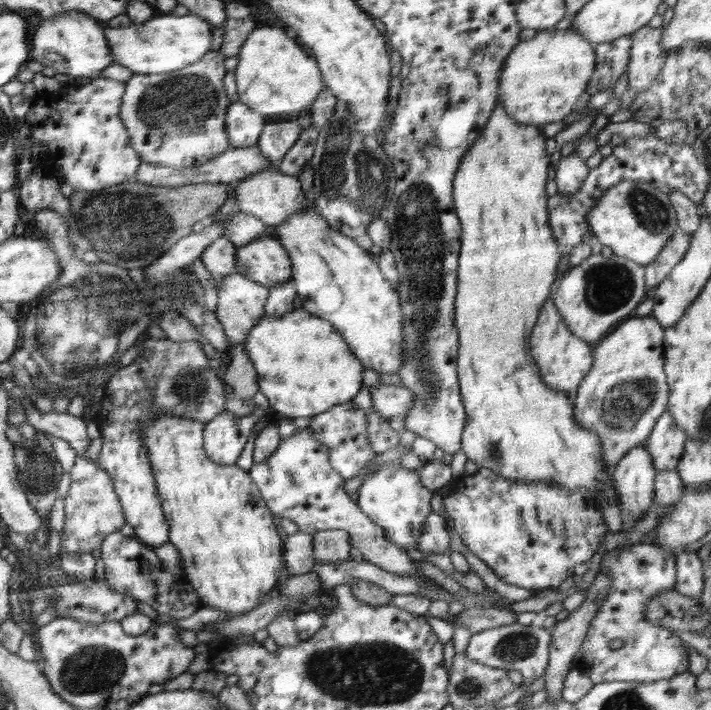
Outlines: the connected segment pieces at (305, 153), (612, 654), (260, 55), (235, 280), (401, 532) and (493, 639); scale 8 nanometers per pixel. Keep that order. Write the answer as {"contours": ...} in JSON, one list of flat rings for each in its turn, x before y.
{"contours":[[[313,125,302,130,300,138,296,140,296,144,284,155,277,170,284,174,298,177,309,164,309,160,314,154,319,135,320,130]],[[656,543,626,544,608,551,600,560,608,574,608,593,590,621,582,659,574,668,594,684,612,681,659,681,688,671,688,648,672,630,646,619,644,610,658,594,674,591,677,553]],[[259,24,257,28,252,30,252,34,248,34,244,46,240,48,240,55,236,57,239,62,237,68,234,69,239,101,262,114,271,122,291,121,297,118,300,110,310,109,314,98,322,90,327,90,315,58,308,56,302,50,299,41,289,38,285,31,286,28,279,24]],[[244,274,226,275,223,278,223,286,218,291,218,310,215,311,215,316,223,327,229,343,241,344,248,339,252,328,261,322,265,314,269,293,270,289,244,277]],[[399,461,378,464,376,465,376,469,372,470,372,473,364,476,362,485,357,492,357,503,359,504,362,512,364,512,364,514,366,514,372,522,381,526,382,530,384,530,384,535,388,538,388,540,403,549,408,547,418,548,417,539,420,537,422,528,424,528,426,517,433,512,432,506,430,505,433,491,428,490,428,488,420,482,418,470,409,471,406,467,402,468]],[[512,623,496,628,481,630,471,636,467,645,466,657,499,669,518,670,522,674,524,684,520,686,526,688,531,682,540,678,548,666,550,656,550,644,552,637,548,629,544,627,534,627,532,625,520,625]]]}

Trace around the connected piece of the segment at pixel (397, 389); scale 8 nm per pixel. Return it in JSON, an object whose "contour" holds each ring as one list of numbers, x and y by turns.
{"contour":[[380,382,376,388,369,389,372,394,374,410,385,418,403,416,413,408,415,395,406,387,387,385]]}

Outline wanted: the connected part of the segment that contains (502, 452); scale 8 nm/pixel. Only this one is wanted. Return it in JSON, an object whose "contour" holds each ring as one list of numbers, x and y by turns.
{"contour":[[502,105,492,111,488,122,480,137,476,138,474,145,464,153,460,166,454,175,452,198,456,206,456,216,460,222,461,247,457,267,457,294,455,297,455,328,458,331,459,347,457,358,457,379,459,380,459,392,464,409,466,409,466,426,462,432,461,449,472,462,476,463,479,469,492,469,492,472,500,478,508,478,514,482,552,482,570,494,576,494,580,490,586,490,592,494,597,502,598,496,606,492,606,482,611,482,608,473,608,463,602,457,602,445,596,431,584,429,576,423,574,418,575,406,569,402,569,395,560,390,553,390,544,383,540,377,540,369,532,358,530,350,531,335,534,326,537,324,540,309,544,302,549,299,552,284,560,276,558,266,564,254,561,246,556,242,550,221,548,221,548,194,546,183,548,182,548,167,550,166,550,155,546,153,547,137,541,130,541,126,522,125,508,116]]}

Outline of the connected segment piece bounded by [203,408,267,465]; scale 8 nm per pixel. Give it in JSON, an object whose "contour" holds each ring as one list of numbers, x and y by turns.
{"contour":[[260,408,244,417,226,410,216,414,203,430,203,447,208,458,223,465,236,464,254,424,266,414,266,410]]}

